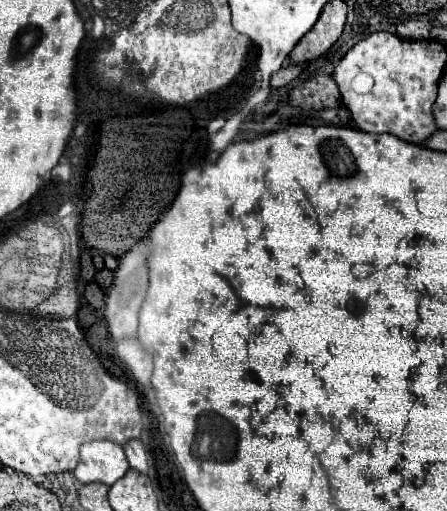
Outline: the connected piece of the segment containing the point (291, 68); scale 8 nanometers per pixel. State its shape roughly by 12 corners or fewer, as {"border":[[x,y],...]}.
{"border":[[300,65],[282,67],[272,75],[272,87],[284,87],[300,73]]}

